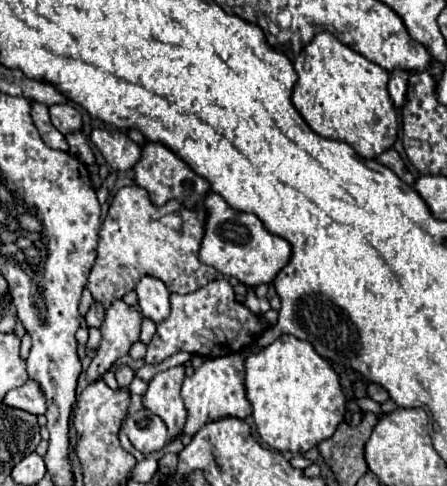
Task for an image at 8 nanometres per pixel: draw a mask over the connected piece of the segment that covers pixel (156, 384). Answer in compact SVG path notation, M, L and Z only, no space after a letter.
M174 366L158 372L144 394L144 406L158 414L170 432L170 438L178 438L186 424L186 408L180 396L180 386L184 380L184 366Z

